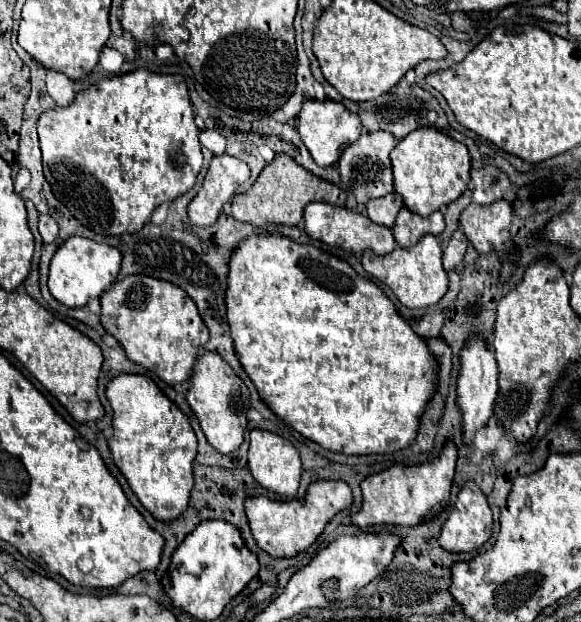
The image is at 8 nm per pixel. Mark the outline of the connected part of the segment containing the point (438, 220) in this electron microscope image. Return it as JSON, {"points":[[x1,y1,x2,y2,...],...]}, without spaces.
{"points":[[401,208,393,226,393,236,401,248,411,248,419,242,421,236,425,234,439,236,443,228,445,228,445,220,441,212,433,212,431,216,423,218,407,208]]}

